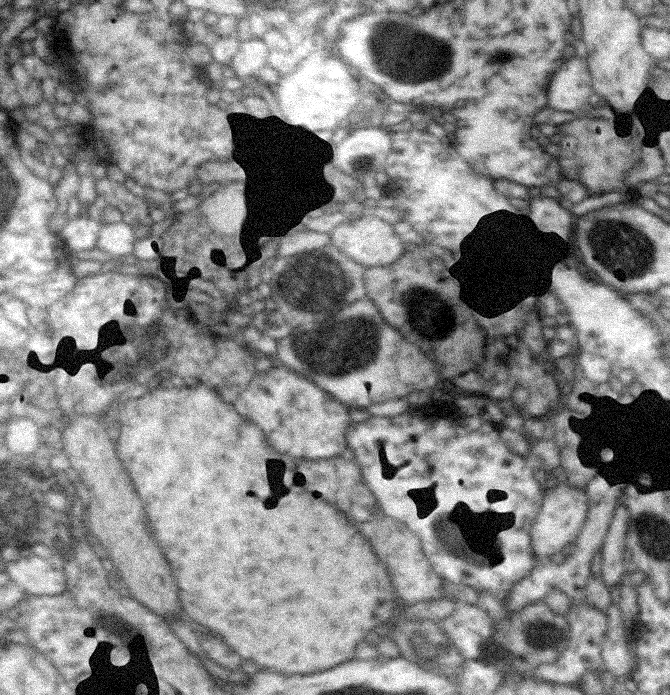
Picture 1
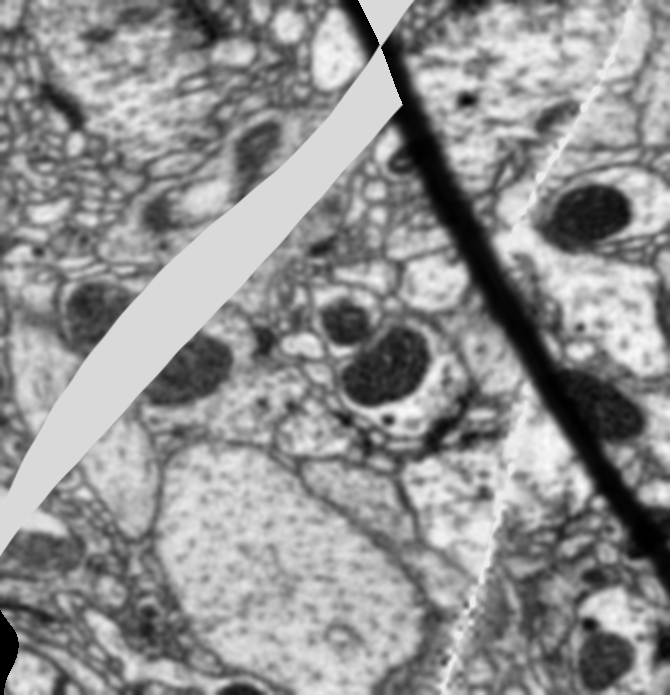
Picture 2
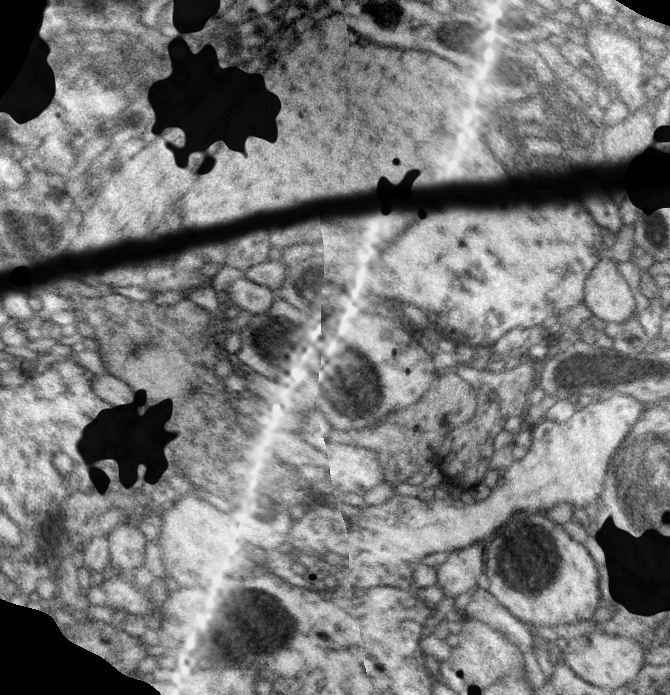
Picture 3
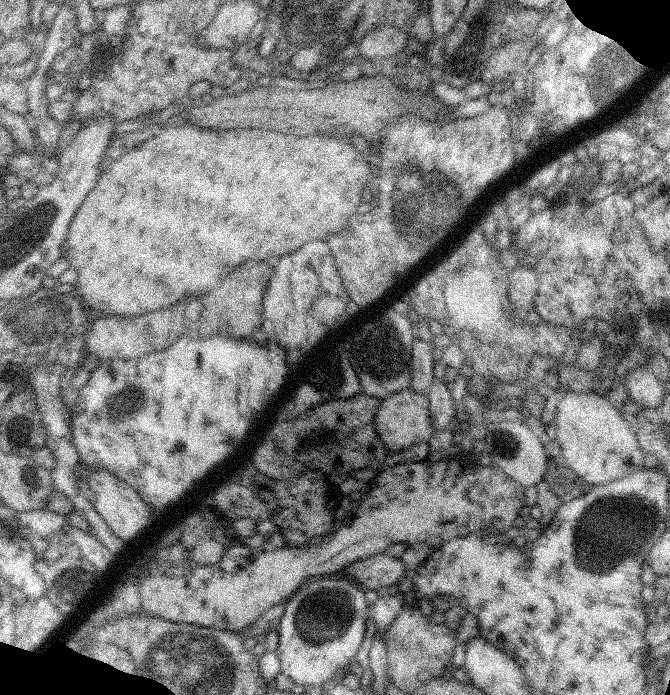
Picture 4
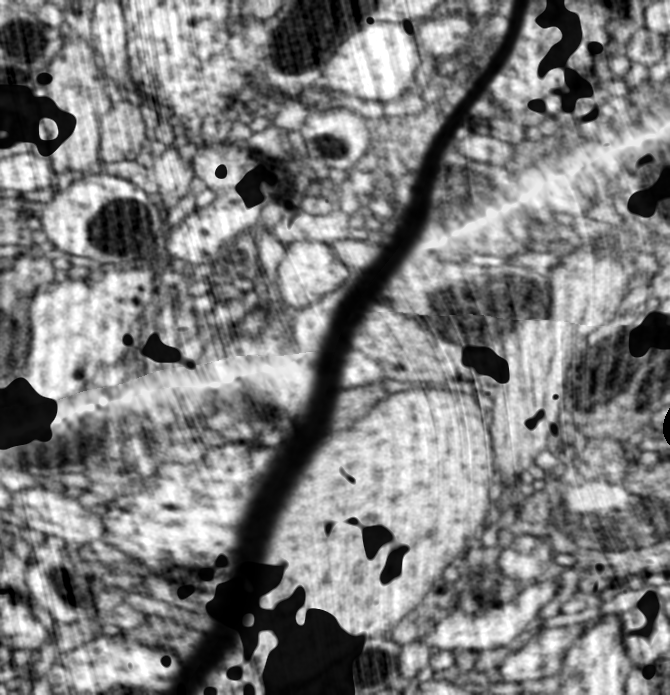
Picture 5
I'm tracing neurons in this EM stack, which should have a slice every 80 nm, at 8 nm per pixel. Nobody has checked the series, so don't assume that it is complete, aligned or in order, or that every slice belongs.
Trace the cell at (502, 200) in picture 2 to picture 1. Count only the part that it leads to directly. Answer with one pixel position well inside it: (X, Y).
(551, 219)

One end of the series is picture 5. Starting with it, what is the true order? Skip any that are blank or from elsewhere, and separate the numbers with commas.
5, 2, 3, 4, 1

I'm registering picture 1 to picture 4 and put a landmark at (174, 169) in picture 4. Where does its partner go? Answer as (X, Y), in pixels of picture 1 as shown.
(225, 593)

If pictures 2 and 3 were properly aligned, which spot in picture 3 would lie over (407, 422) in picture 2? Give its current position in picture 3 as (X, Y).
(381, 335)

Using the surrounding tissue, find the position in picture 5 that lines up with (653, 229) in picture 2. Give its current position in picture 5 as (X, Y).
(58, 248)

